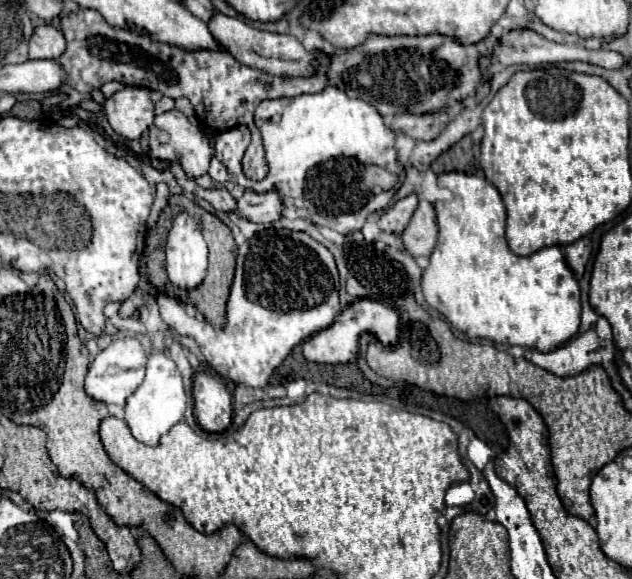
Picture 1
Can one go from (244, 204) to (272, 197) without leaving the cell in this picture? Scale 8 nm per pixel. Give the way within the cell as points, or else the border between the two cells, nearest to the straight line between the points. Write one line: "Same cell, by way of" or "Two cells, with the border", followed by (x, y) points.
Same cell, by way of (249, 210), (267, 206)

